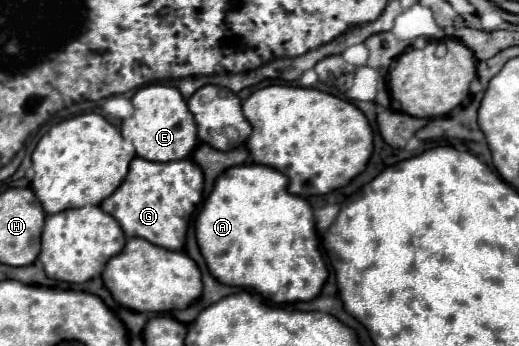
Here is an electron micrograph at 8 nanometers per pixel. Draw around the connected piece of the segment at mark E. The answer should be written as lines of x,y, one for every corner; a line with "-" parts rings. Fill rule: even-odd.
150,84
140,88
132,98
134,114
122,122
122,136
130,140
136,148
136,154
144,160
152,162
172,162
182,160
192,154
198,144
196,136
196,122
194,116
188,112
186,100
174,86

